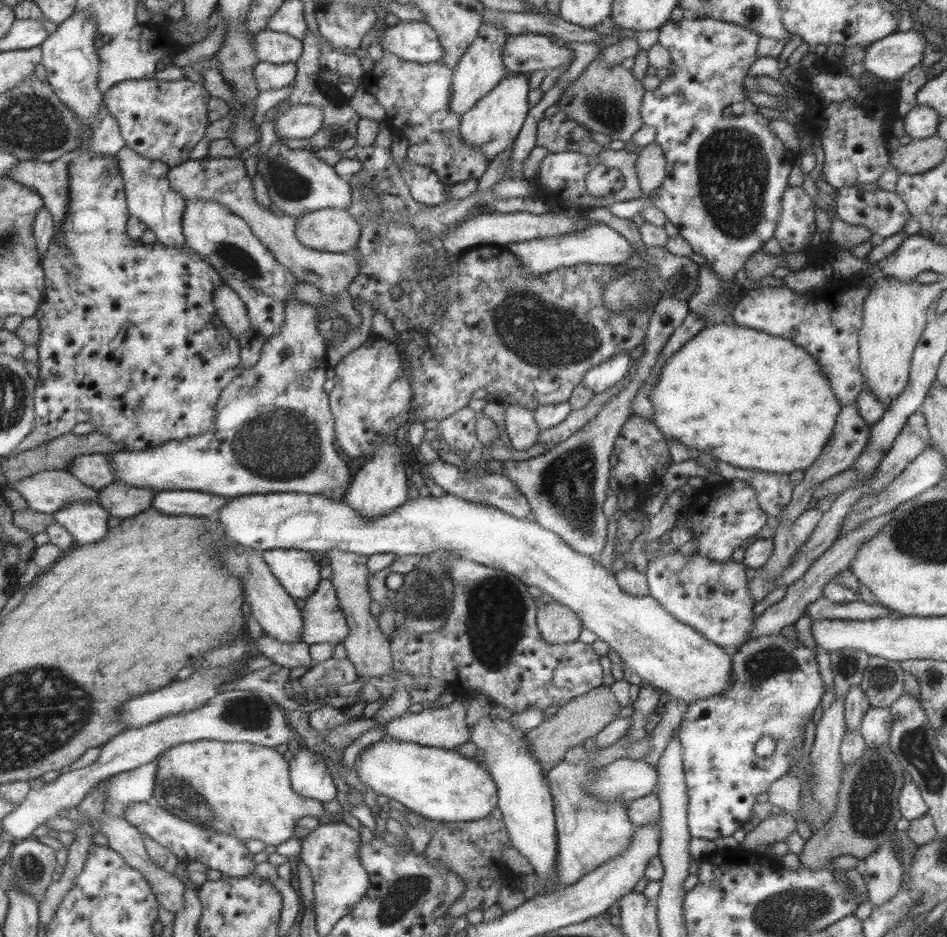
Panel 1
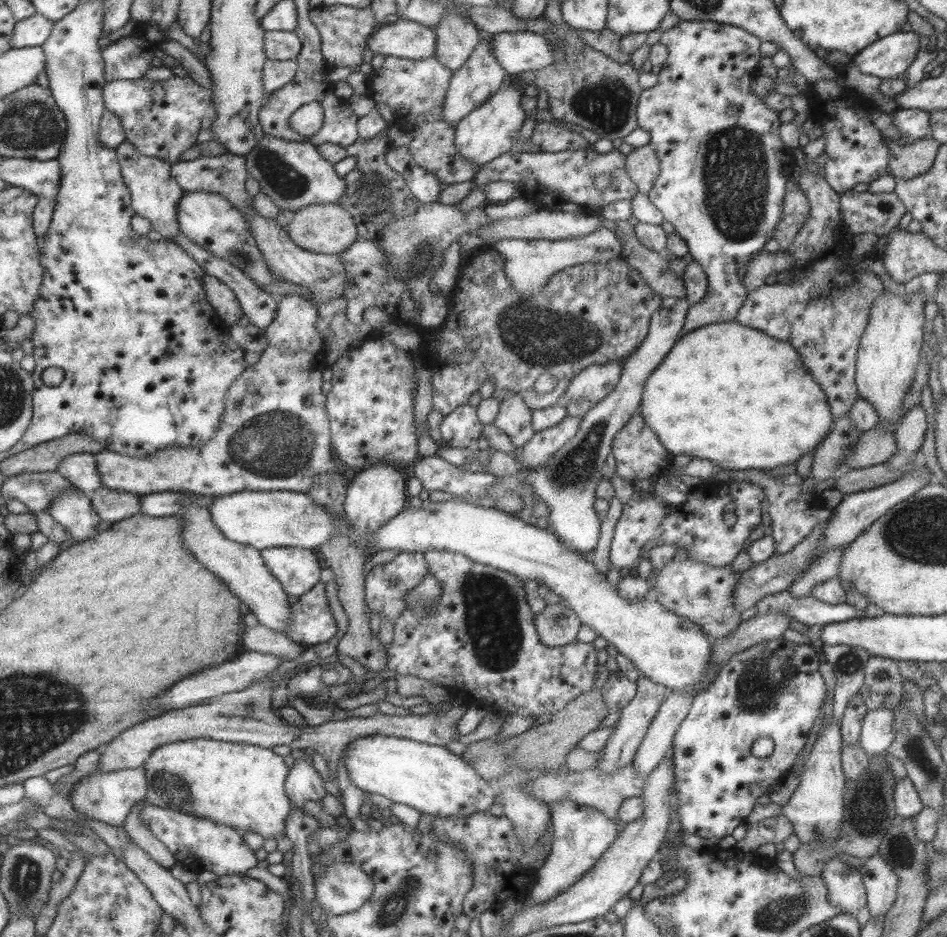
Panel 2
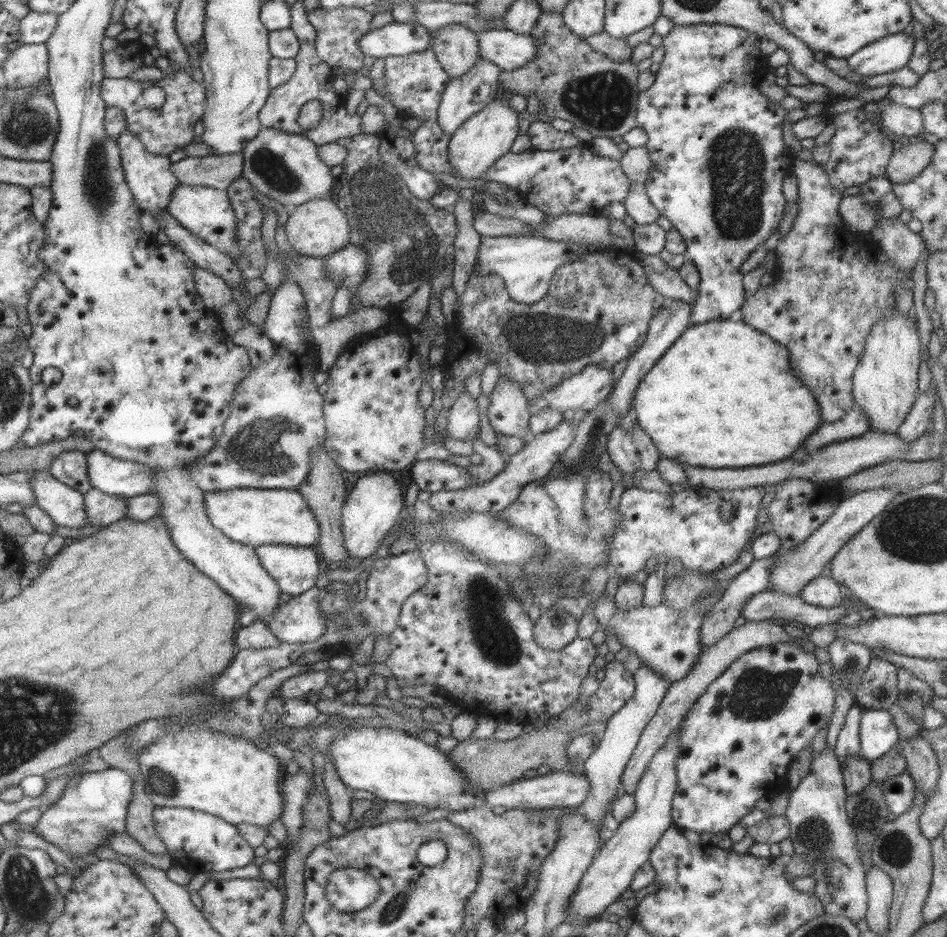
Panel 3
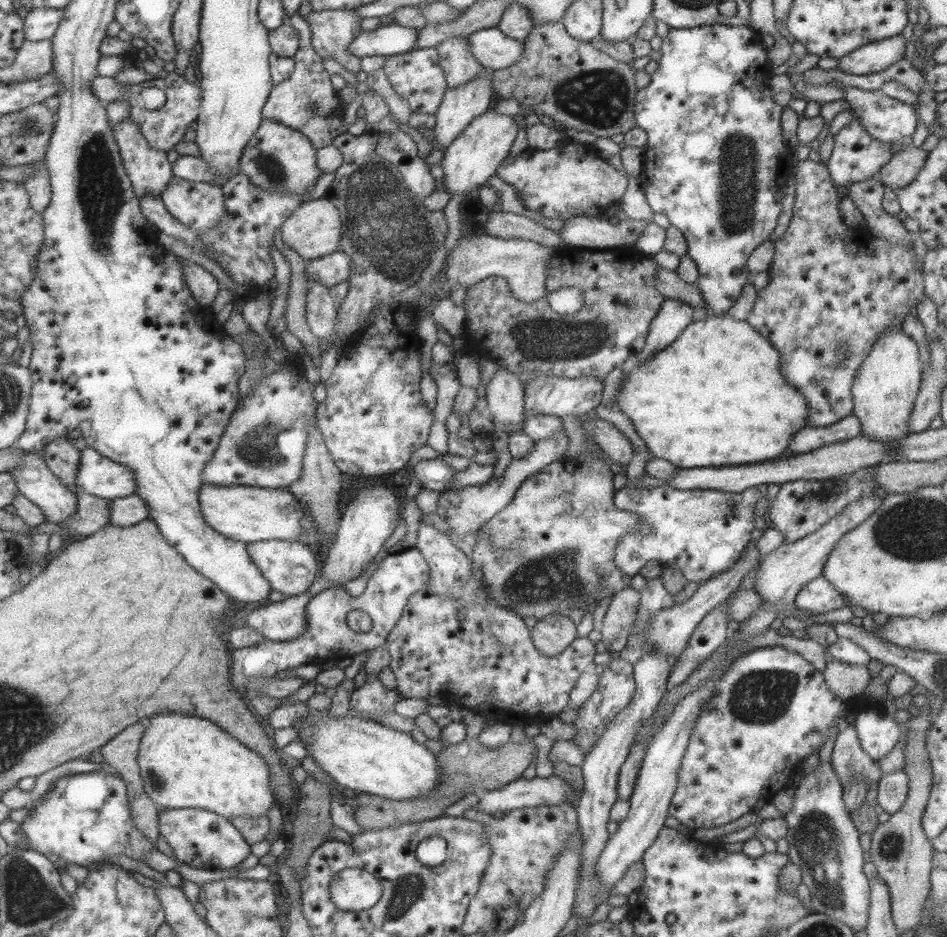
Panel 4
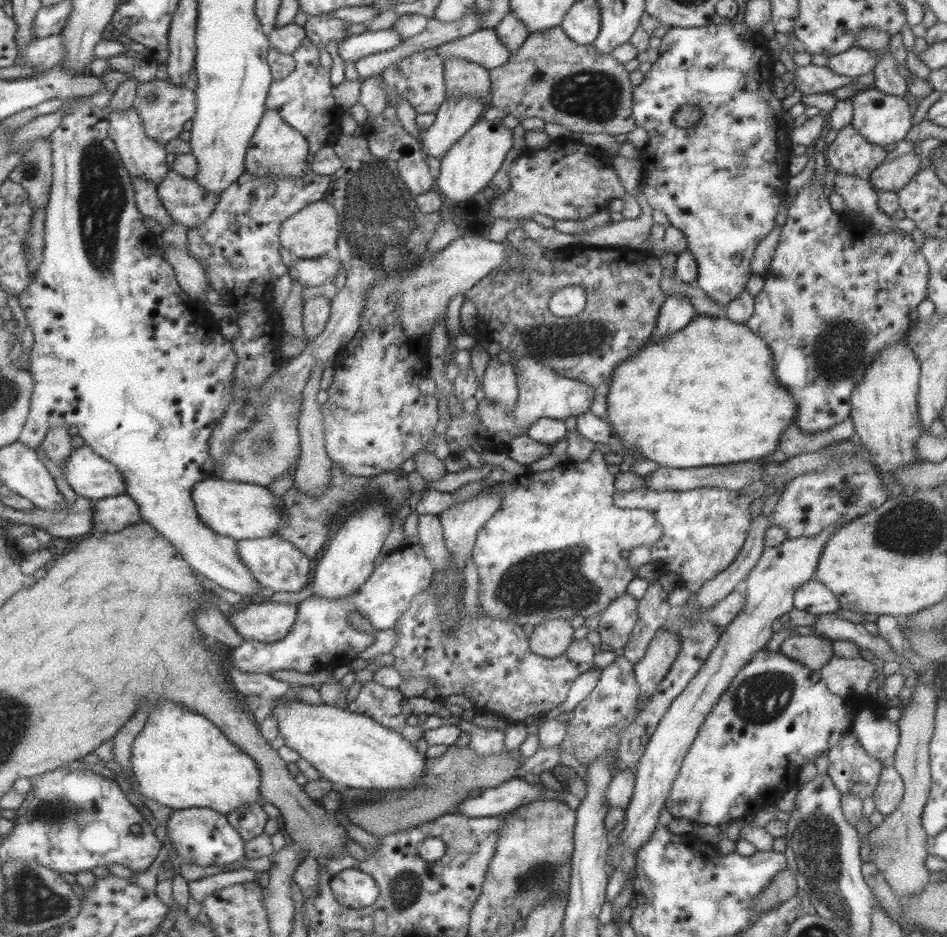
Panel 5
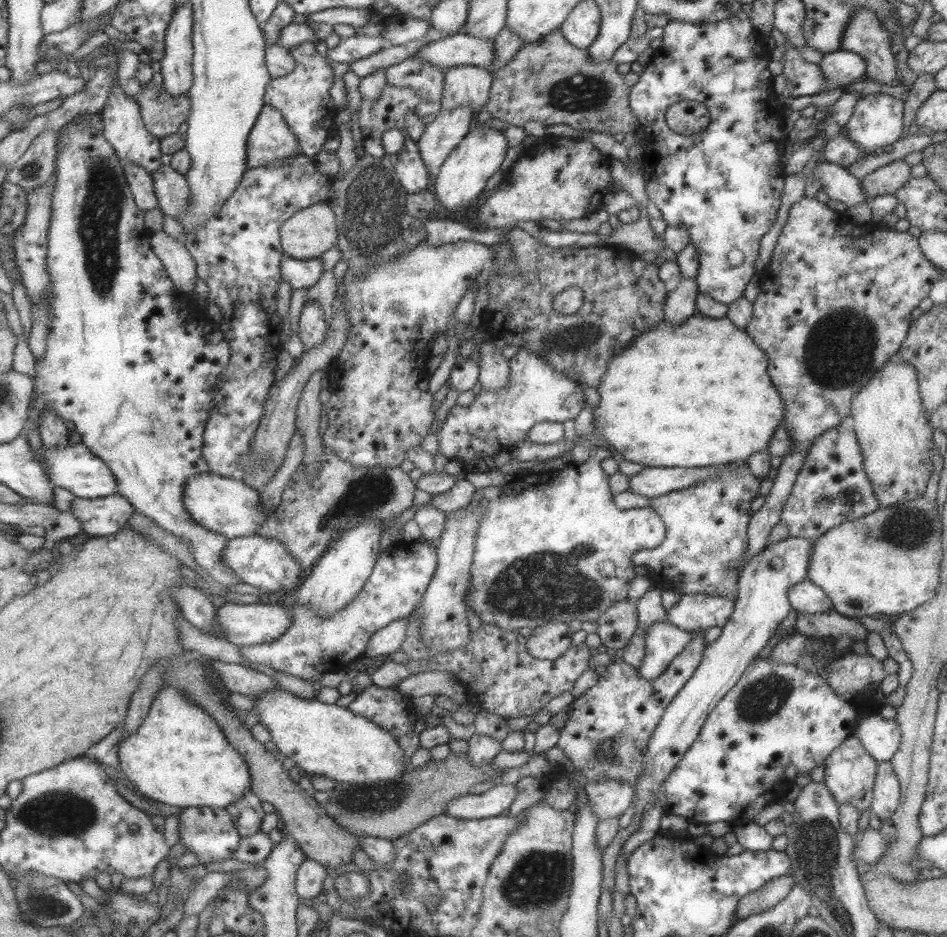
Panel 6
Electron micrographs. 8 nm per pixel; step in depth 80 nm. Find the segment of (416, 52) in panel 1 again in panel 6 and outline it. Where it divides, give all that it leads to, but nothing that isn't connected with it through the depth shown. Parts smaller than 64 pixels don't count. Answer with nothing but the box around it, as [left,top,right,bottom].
[326,33,386,66]

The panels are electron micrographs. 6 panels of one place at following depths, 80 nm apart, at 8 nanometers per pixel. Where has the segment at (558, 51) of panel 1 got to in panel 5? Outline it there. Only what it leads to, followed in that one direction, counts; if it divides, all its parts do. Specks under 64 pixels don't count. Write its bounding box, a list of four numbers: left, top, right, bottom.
[434,28,511,70]

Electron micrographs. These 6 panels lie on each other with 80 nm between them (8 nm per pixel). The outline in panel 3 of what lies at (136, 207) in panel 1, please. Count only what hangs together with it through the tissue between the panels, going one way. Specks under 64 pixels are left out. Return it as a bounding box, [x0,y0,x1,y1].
[116,129,179,222]

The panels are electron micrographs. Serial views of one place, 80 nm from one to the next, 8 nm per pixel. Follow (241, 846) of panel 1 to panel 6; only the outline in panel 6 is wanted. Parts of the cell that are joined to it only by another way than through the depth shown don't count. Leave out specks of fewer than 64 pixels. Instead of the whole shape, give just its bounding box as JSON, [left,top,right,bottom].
[177,806,241,863]

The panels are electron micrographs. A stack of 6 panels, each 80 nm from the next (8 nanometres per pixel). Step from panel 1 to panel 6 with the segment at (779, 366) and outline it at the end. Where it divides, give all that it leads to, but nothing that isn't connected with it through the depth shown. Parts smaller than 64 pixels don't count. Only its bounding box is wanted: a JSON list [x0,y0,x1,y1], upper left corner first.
[511,313,783,468]

